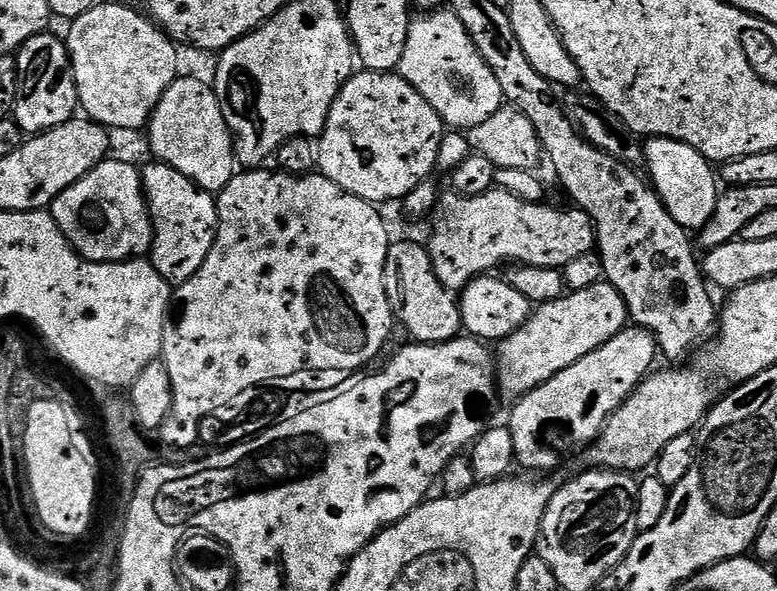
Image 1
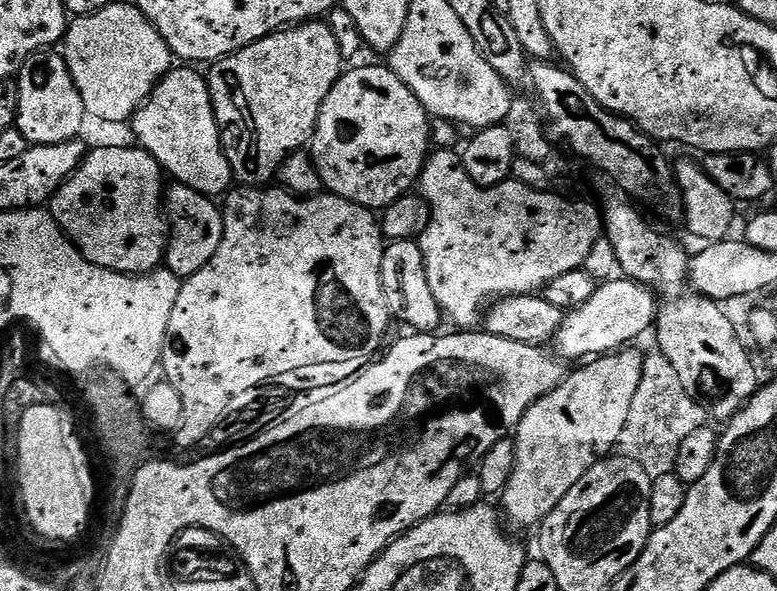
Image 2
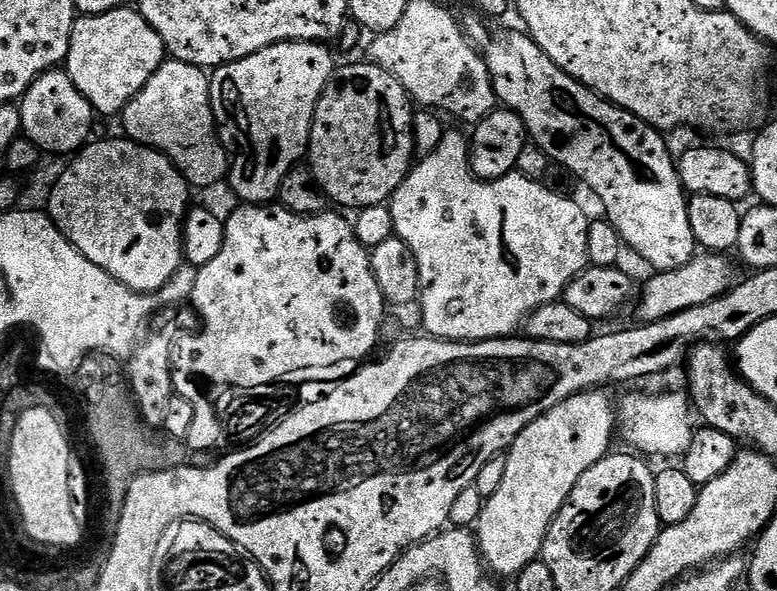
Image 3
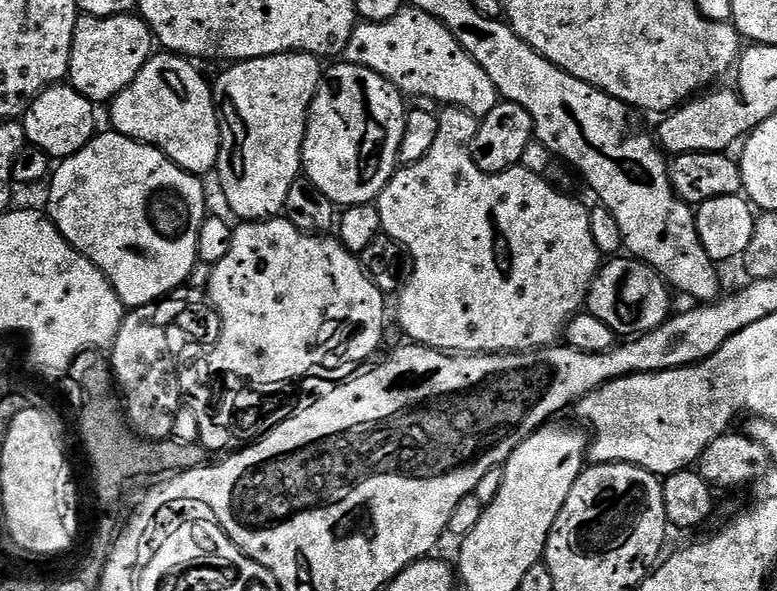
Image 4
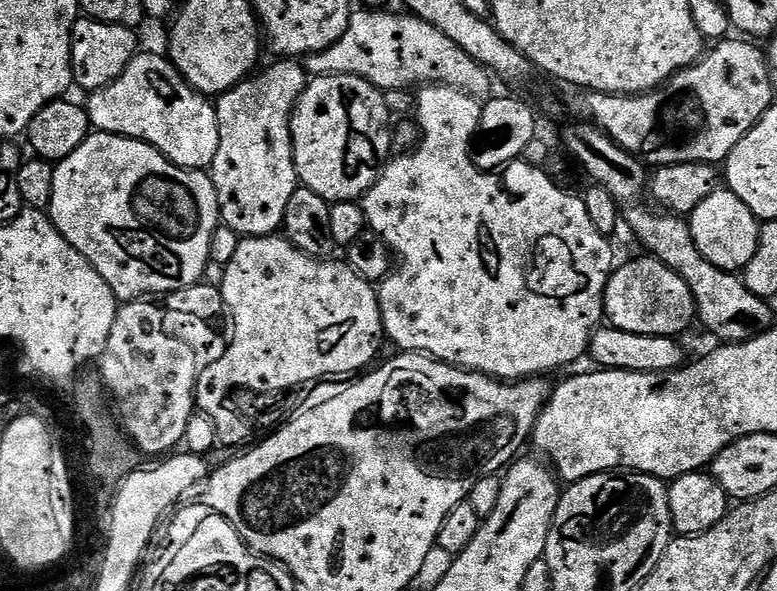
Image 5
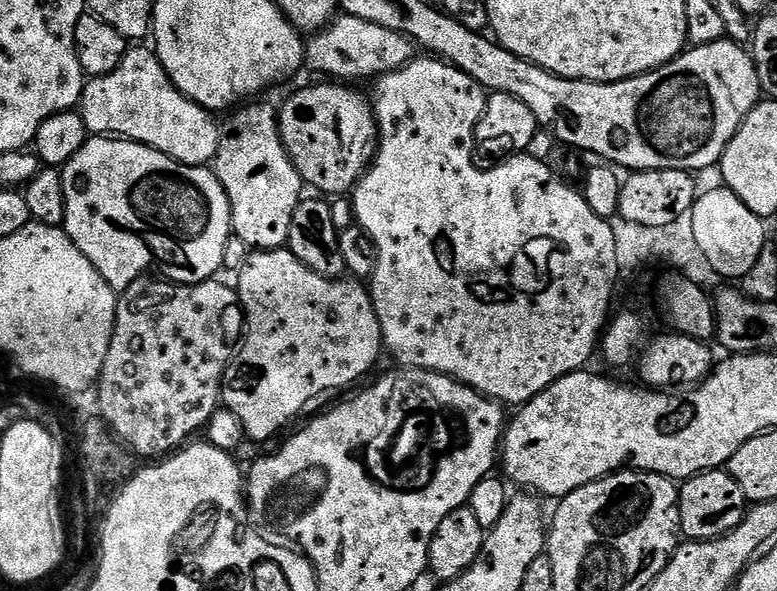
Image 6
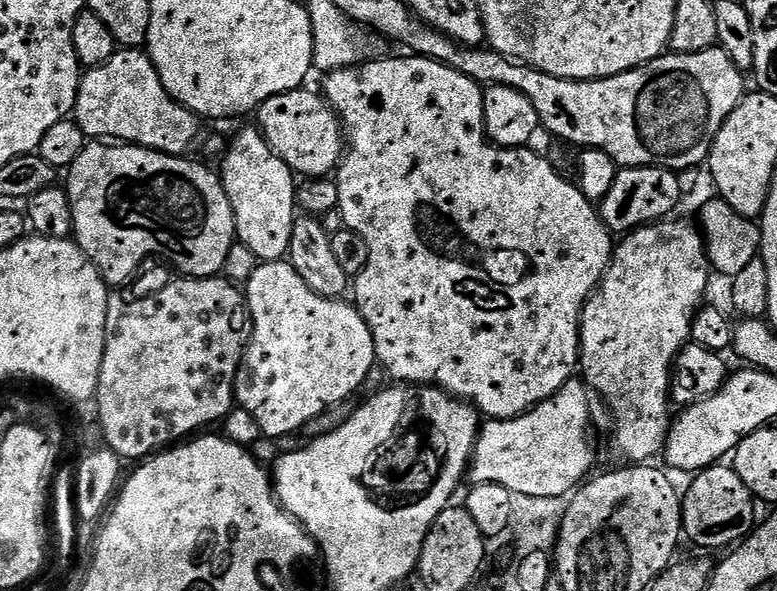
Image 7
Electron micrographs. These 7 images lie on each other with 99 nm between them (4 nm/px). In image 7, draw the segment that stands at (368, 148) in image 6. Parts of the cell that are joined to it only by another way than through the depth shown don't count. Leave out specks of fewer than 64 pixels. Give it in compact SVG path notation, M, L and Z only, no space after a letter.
M307 90L280 93L271 97L258 109L258 127L266 142L304 178L328 178L337 171L346 152L346 133L342 121L319 95Z

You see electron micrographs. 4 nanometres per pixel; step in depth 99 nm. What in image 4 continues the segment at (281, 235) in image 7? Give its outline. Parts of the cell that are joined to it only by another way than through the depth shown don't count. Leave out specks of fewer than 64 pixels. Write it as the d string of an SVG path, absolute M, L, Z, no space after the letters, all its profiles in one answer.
M283 52L273 56L263 56L253 60L242 60L233 63L217 80L212 84L212 101L216 107L216 117L220 123L220 161L216 163L215 171L220 172L220 188L224 191L224 200L228 203L228 208L240 222L249 220L270 220L279 217L284 210L286 194L290 194L290 186L301 175L302 161L304 159L304 135L308 125L308 111L312 105L312 99L316 97L316 91L320 88L322 79L321 57L311 56L309 52Z

